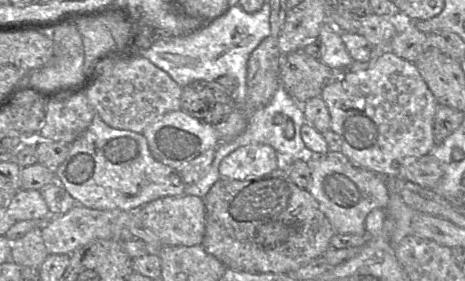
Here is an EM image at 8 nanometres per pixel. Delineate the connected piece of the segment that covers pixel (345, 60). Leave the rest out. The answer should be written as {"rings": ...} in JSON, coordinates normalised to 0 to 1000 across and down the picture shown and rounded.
{"rings":[[[714,82],[692,89],[684,139],[690,149],[688,217],[720,253],[742,253],[759,221],[735,139],[733,117]]]}

